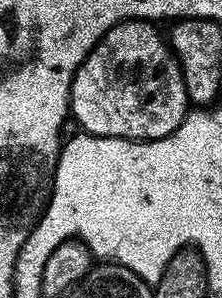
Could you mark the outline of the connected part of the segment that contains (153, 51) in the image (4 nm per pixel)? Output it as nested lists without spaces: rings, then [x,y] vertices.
[[[121,21],[96,43],[70,84],[69,116],[78,120],[83,134],[92,137],[123,137],[129,141],[155,141],[172,135],[188,112],[186,84],[181,64],[169,44],[158,34],[159,26],[148,21]]]

